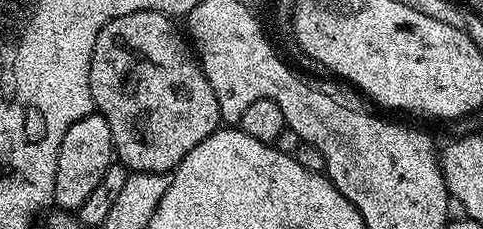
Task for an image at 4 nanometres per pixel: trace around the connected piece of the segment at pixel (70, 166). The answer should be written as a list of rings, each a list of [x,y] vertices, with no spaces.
[[[95,111],[78,119],[78,123],[74,123],[74,127],[70,127],[66,135],[62,135],[62,147],[58,147],[52,196],[55,208],[60,211],[79,211],[82,203],[90,199],[90,191],[94,191],[94,187],[102,183],[106,171],[113,163],[114,150],[110,123],[106,123],[104,116]]]

